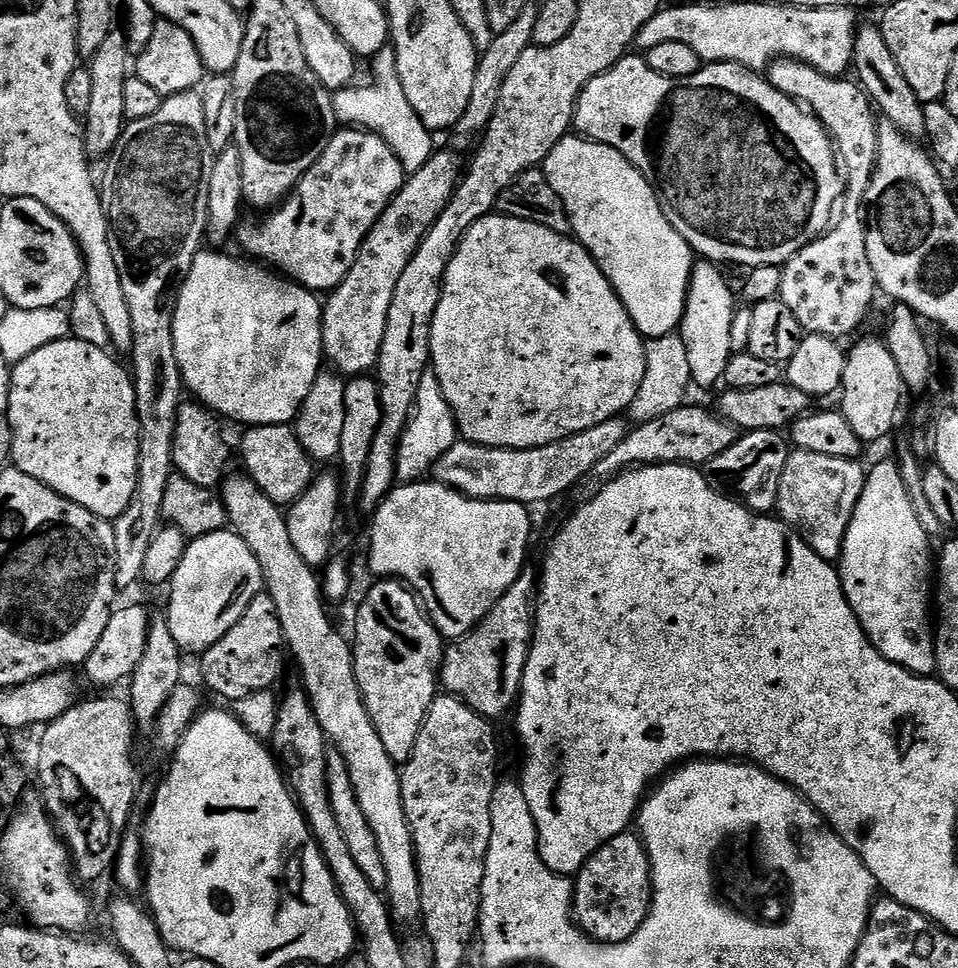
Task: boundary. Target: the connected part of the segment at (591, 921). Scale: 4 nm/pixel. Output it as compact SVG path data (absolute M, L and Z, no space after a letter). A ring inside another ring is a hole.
M629 830L610 838L575 873L576 888L571 889L574 919L580 929L601 944L621 944L626 942L642 926L652 906L652 877L648 863L648 850L635 831Z

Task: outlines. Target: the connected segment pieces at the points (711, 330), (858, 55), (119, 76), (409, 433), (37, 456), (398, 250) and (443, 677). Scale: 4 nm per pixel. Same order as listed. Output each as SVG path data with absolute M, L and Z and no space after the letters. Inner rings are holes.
M697 261L693 265L692 280L688 284L687 304L681 320L680 335L686 344L692 383L696 388L710 388L716 384L719 385L723 381L725 368L733 353L730 346L730 323L733 321L736 302L734 302L734 294L729 284L721 272L723 271L713 261Z
M861 23L857 27L852 63L855 79L867 92L869 100L885 119L891 121L896 128L908 136L927 137L928 127L926 126L924 105L921 104L918 94L914 94L910 82L906 82L906 74L902 74L902 70L898 70L898 62L894 62L894 54L890 54L890 46L886 46L886 38L882 38L879 23Z
M114 30L106 34L106 39L102 41L98 54L90 57L90 67L94 78L94 95L90 102L90 110L82 124L84 146L88 150L89 157L107 158L116 149L118 138L122 138L126 123L126 109L124 109L122 93L126 91L126 82L130 75L130 53L123 31Z
M429 364L422 374L422 382L418 386L416 405L408 419L408 427L404 429L403 438L397 448L396 478L400 482L412 482L423 472L427 473L435 464L438 457L446 454L450 446L454 446L458 439L456 419L453 410L442 394L441 383L438 382L436 371Z
M69 338L34 350L12 369L8 421L12 427L11 463L59 496L115 521L130 506L140 480L140 420L136 416L136 386L127 367L120 368L111 351Z
M434 151L420 170L405 179L400 193L390 206L386 206L382 218L374 222L370 234L366 234L354 258L354 266L350 266L350 274L346 274L343 282L323 301L324 358L340 376L358 377L375 369L382 350L382 338L386 334L386 318L390 314L394 289L398 287L410 258L414 258L414 250L418 250L422 238L426 238L426 230L430 230L438 214L446 210L446 202L450 202L461 175L462 160L460 164L452 152Z
M532 566L520 571L520 577L498 598L495 606L481 618L465 636L449 643L440 661L439 683L449 696L456 696L489 722L513 711L520 695L522 678L532 645L532 630L536 622L538 572Z

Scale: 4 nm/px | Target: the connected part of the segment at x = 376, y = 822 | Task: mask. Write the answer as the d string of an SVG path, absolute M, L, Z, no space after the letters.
M246 474L240 476L229 475L222 485L222 499L226 506L226 514L231 531L250 546L254 558L258 558L258 566L262 570L264 579L263 591L270 598L274 598L274 607L278 610L278 622L282 622L282 634L287 651L296 659L300 667L300 676L304 679L302 688L307 693L312 704L313 712L317 716L318 724L324 731L325 737L331 747L346 762L346 770L350 774L350 786L354 786L354 798L358 798L358 807L370 830L374 830L374 839L378 842L378 854L382 854L382 866L386 870L386 896L388 906L392 910L393 920L401 925L412 924L421 919L420 915L420 879L416 865L416 851L414 838L406 818L406 806L402 806L402 782L400 781L400 768L386 754L386 746L382 746L382 738L378 738L378 730L374 730L374 722L370 722L370 714L364 705L360 687L356 681L354 658L352 657L352 644L344 641L344 636L332 625L328 617L326 601L322 591L322 580L317 569L311 568L294 550L290 542L290 530L286 530L287 515L282 511L281 505L275 504L266 494L262 494L251 478Z

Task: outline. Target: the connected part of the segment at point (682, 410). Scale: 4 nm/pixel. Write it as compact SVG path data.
M683 406L670 410L668 414L654 418L653 421L629 427L626 438L622 438L622 442L618 442L618 446L598 462L594 472L596 476L604 476L600 478L611 478L625 470L650 464L703 466L710 462L710 458L718 458L722 450L730 450L736 439L736 427L730 421L723 420L715 411Z

